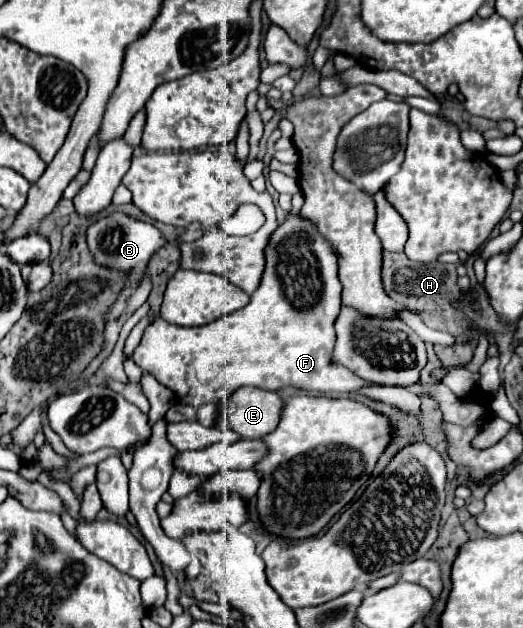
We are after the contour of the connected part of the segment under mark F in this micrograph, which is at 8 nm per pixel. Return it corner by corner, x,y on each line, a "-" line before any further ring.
280,195
280,207
286,211
288,219
278,225
278,229
268,237
264,249
264,273
258,289
252,293
250,303
222,319
216,319
202,327
178,327
156,319
144,331
140,345
134,349
134,363
152,373
162,385
172,389
182,403
204,405
204,403
222,403
230,397
233,390
240,387
258,387
266,391
278,391
284,387
298,387
304,391
336,391
350,393
362,385
372,385
354,377
344,365
336,363
332,357
336,331
334,321
340,313
340,295
342,285
338,279
338,257
334,255
332,245
326,237
320,235
318,227
310,219
302,219
292,213
292,203
288,195

